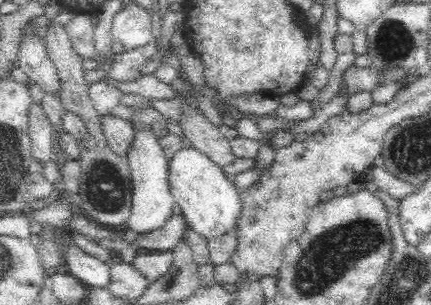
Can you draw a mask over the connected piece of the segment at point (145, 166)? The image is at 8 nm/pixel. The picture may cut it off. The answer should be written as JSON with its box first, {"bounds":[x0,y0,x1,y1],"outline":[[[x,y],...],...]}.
{"bounds":[125,131,175,237],"outline":[[[136,131],[134,134],[136,134],[136,141],[127,157],[133,181],[133,200],[131,216],[125,222],[128,227],[126,235],[140,237],[140,235],[160,231],[164,227],[164,223],[172,217],[175,201],[167,180],[168,159],[164,156],[162,147],[157,142],[157,137],[149,131]]]}

